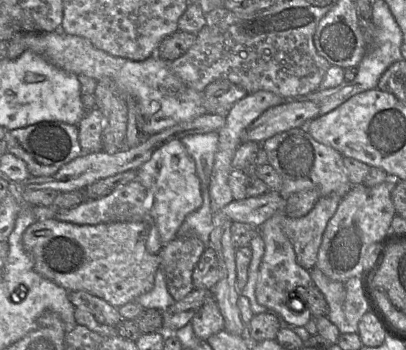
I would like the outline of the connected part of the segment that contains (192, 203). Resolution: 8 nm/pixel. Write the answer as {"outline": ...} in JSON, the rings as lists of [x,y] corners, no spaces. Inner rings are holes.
{"outline":[[[175,139],[157,149],[151,158],[137,170],[137,181],[146,189],[148,194],[149,213],[157,226],[162,245],[165,245],[176,238],[177,231],[182,225],[186,216],[196,211],[202,205],[202,194],[200,180],[196,174],[195,163],[188,154],[181,140]]]}

